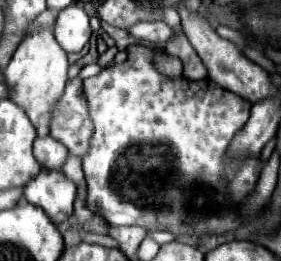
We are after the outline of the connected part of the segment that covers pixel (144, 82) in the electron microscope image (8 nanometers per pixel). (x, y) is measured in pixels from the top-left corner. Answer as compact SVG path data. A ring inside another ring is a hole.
M132 45L128 47L128 61L112 65L108 69L102 69L98 75L84 79L84 93L86 93L86 101L88 101L88 109L90 109L90 119L94 123L94 135L90 139L90 149L88 155L84 157L84 177L88 183L88 209L100 217L106 219L106 223L110 223L112 227L122 227L122 225L138 225L144 227L148 231L170 231L176 237L182 235L190 235L190 237L204 237L204 235L224 235L228 231L236 231L246 223L256 221L260 215L254 217L244 217L240 213L240 205L246 203L246 199L254 193L256 183L260 179L260 171L262 171L262 159L260 155L250 155L244 159L228 159L228 149L230 149L230 141L234 139L234 135L246 125L248 117L250 117L250 107L252 103L248 103L246 99L218 87L216 83L212 83L210 79L204 81L188 81L184 77L176 77L176 79L168 79L164 75L160 75L154 65L152 65L152 49L144 47L144 45Z

